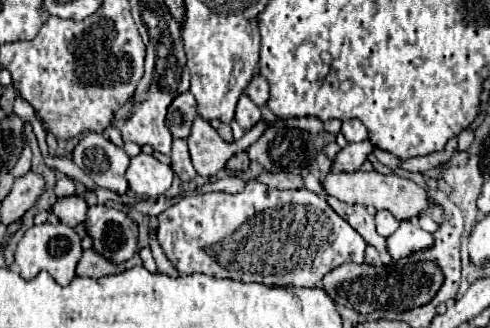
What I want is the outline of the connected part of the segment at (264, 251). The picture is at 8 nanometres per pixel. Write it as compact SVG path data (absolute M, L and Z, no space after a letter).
M248 181L244 191L236 195L200 193L184 197L180 203L160 213L158 221L160 247L180 275L204 273L210 277L256 281L262 285L316 287L328 271L344 263L364 263L366 241L326 203L324 193L318 195L306 189L280 191L258 181Z

